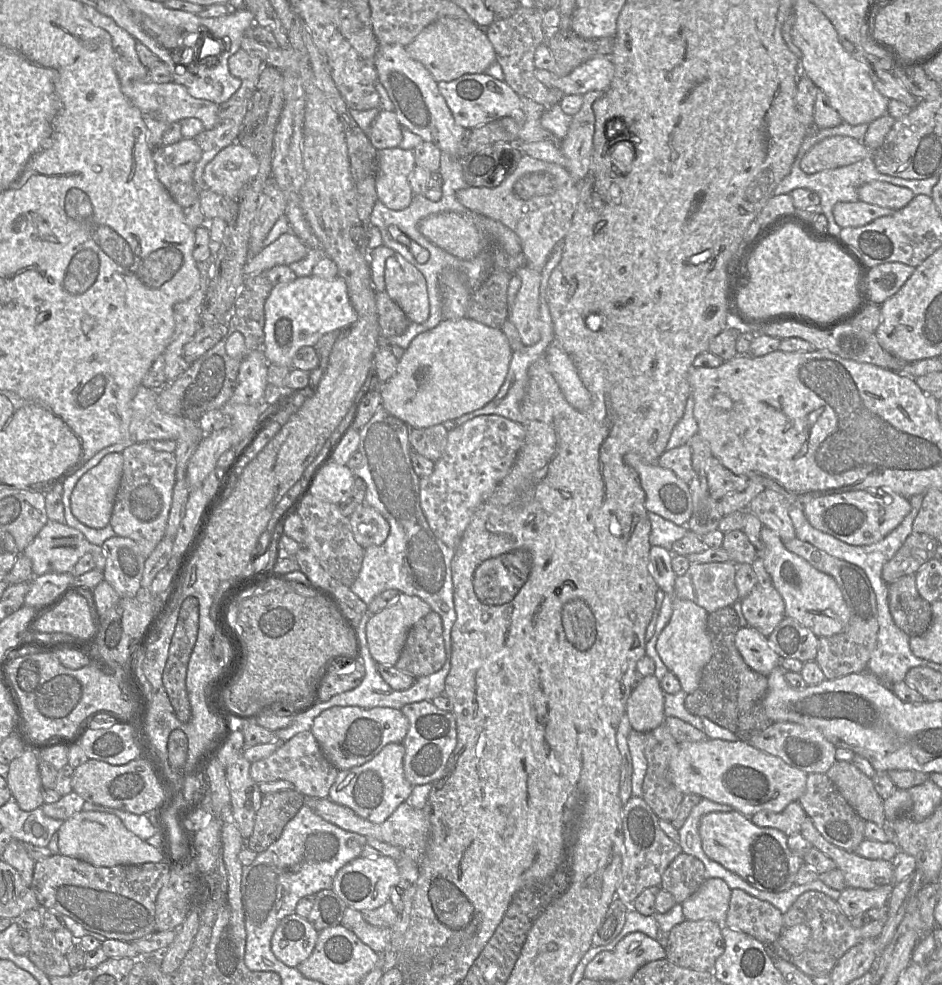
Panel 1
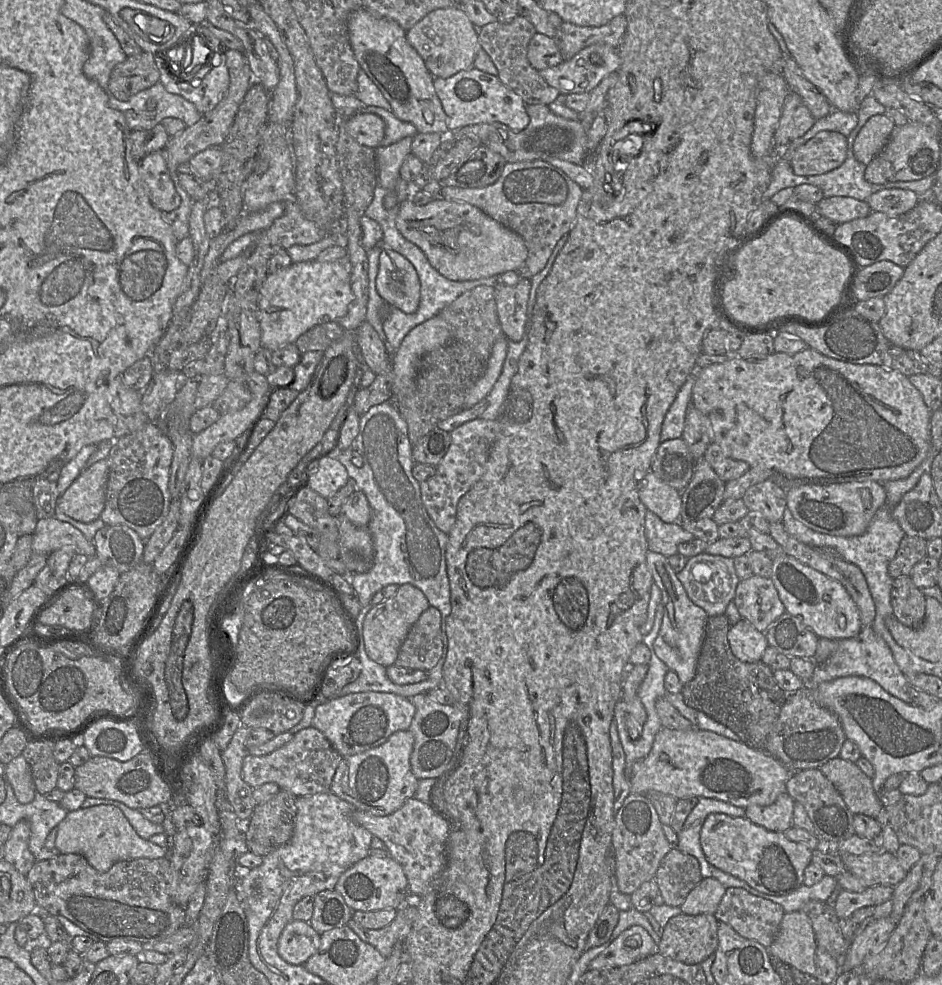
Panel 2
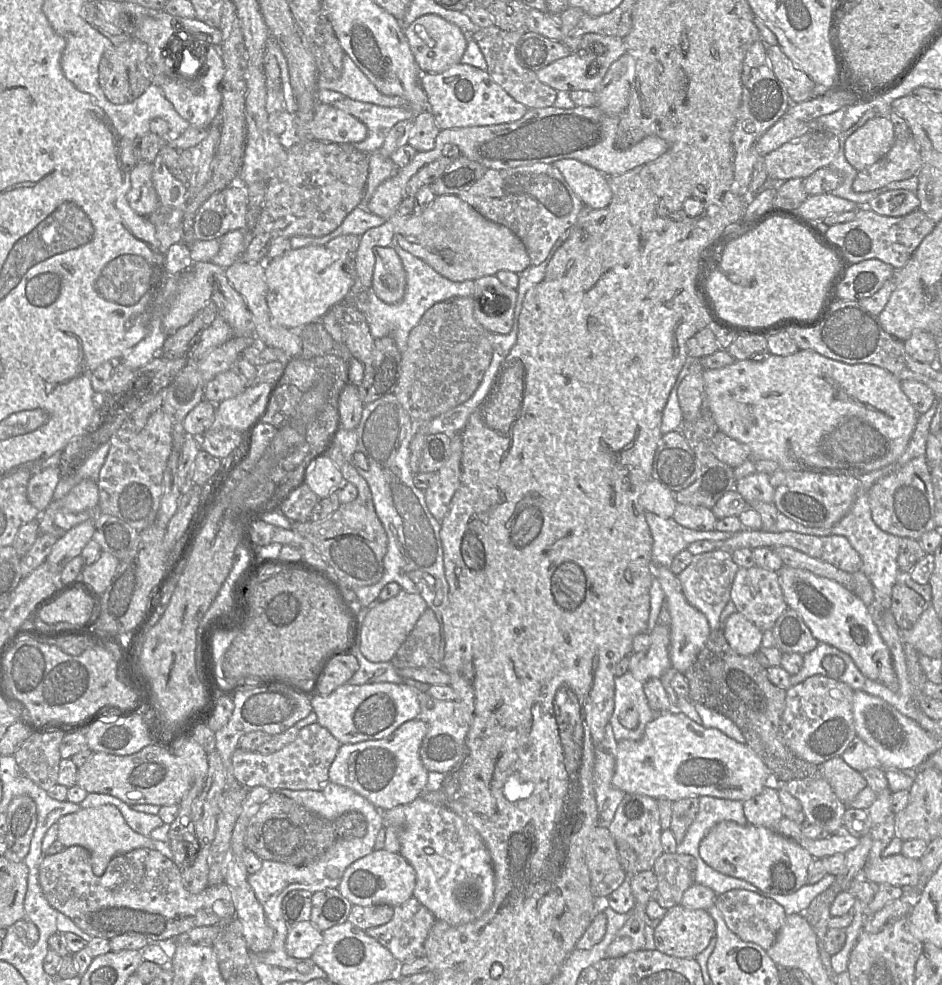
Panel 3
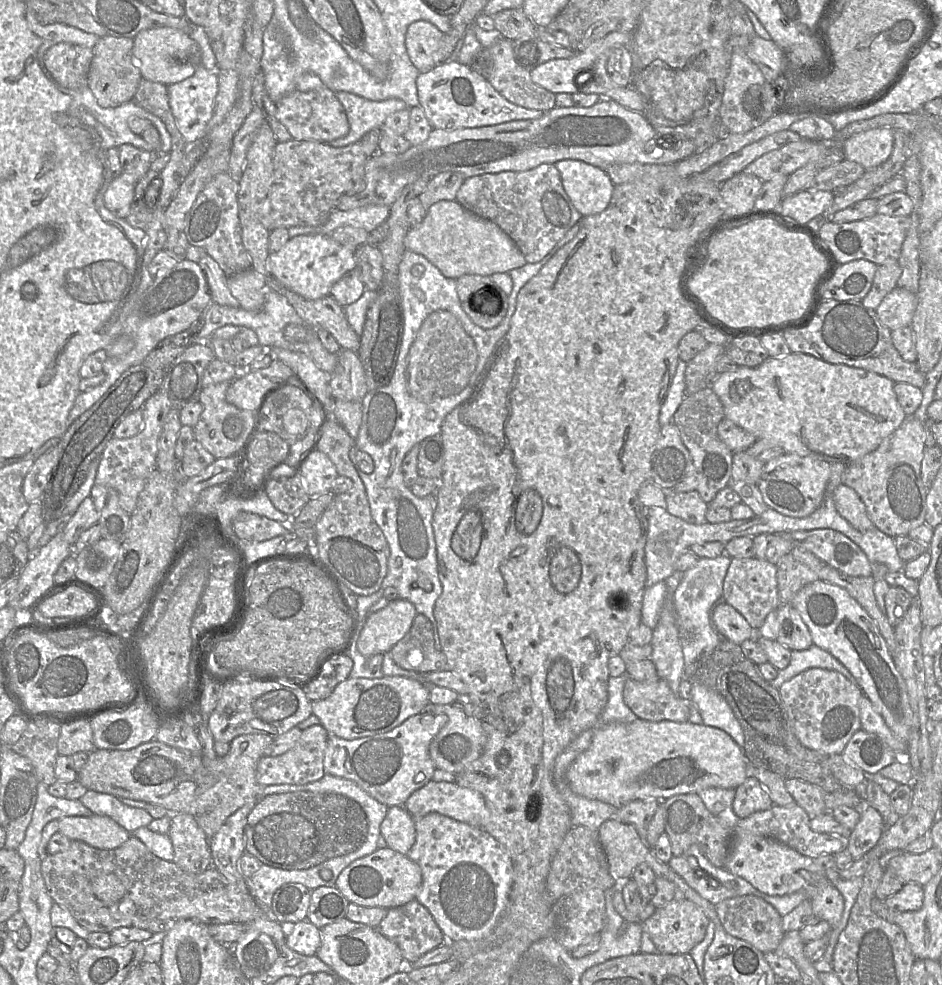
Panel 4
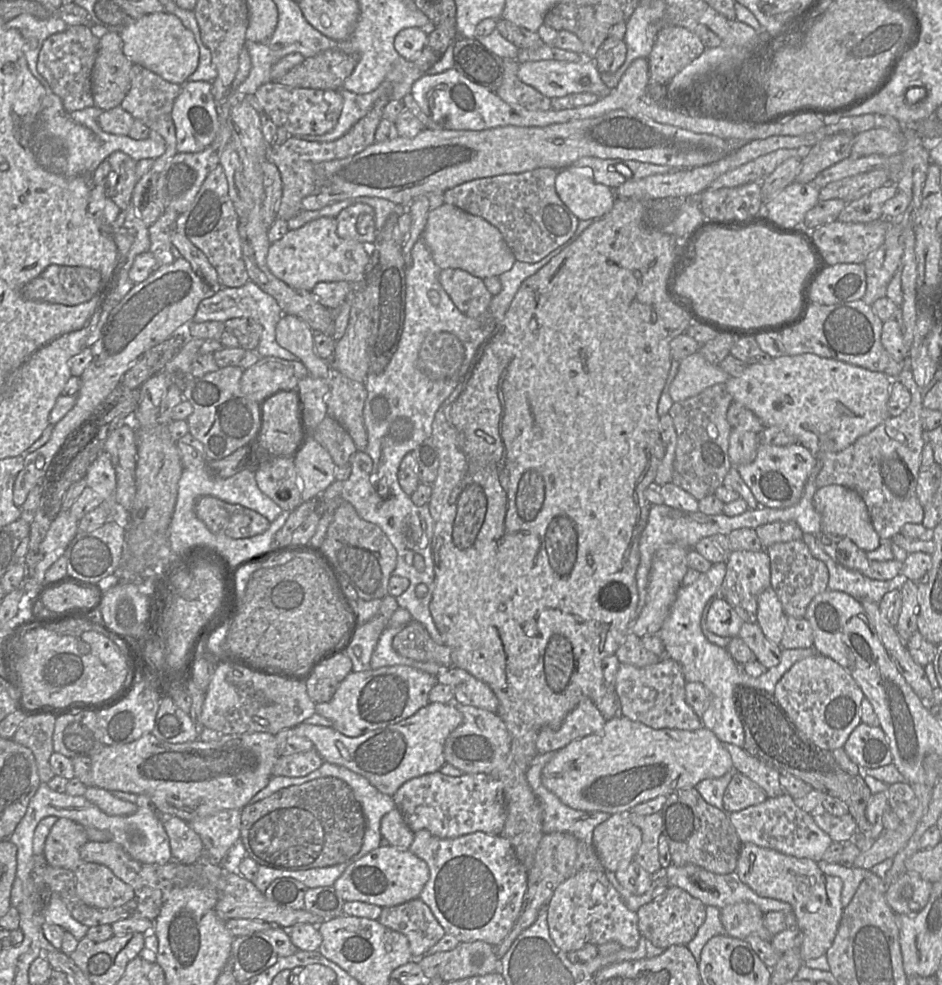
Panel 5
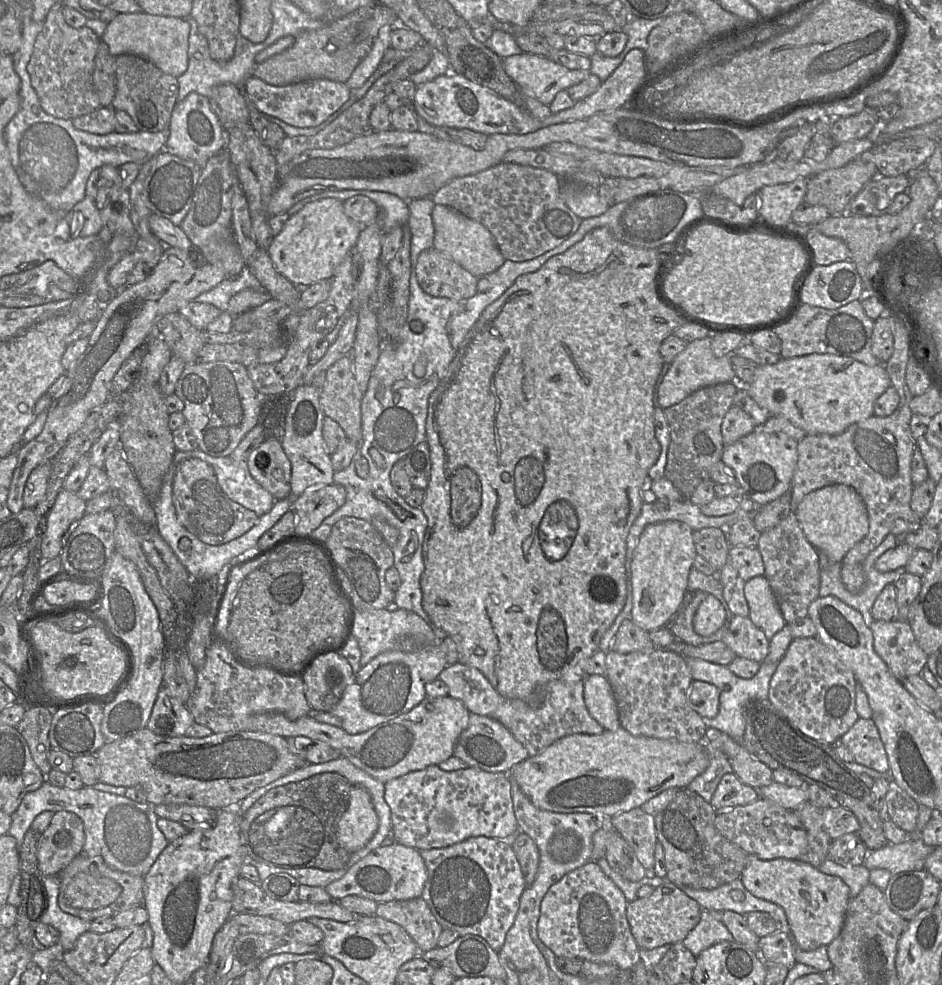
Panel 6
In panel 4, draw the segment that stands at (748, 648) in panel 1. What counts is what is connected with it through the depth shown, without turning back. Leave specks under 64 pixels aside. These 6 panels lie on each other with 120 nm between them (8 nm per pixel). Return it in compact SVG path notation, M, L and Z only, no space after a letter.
M728 603L720 604L713 613L713 628L717 634L737 645L752 639L757 632L747 620Z

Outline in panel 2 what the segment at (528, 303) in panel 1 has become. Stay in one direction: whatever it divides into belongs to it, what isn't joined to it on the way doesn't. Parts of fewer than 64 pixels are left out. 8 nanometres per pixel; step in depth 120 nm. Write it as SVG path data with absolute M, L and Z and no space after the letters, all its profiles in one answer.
M521 277L515 286L507 286L498 281L494 286L497 315L504 336L519 342L528 328L527 307L531 290L531 281Z

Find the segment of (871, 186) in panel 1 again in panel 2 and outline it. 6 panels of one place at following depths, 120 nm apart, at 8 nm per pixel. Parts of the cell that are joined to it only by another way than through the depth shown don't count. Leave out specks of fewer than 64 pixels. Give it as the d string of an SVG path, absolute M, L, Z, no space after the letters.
M884 189L866 199L872 212L882 212L888 216L899 216L912 210L920 197L908 189Z

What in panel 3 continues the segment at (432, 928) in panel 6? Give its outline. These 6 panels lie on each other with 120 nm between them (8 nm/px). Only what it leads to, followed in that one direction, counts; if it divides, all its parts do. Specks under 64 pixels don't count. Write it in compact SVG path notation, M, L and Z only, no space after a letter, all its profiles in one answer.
M415 897L393 907L392 919L365 932L377 940L401 963L425 956L424 944L437 921L435 916Z

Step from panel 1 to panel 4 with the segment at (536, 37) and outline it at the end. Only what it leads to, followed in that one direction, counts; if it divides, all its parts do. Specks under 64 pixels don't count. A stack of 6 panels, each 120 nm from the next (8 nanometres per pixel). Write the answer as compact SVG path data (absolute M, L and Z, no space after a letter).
M501 38L491 47L484 49L489 51L493 60L492 72L487 79L509 102L544 112L556 106L556 94L535 84L530 71L516 62L513 40Z

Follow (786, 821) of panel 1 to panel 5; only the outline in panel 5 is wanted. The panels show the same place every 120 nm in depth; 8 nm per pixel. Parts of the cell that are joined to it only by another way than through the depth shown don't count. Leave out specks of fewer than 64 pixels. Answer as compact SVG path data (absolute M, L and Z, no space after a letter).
M734 773L723 795L723 808L727 813L737 812L760 804L767 799L764 790L747 776Z

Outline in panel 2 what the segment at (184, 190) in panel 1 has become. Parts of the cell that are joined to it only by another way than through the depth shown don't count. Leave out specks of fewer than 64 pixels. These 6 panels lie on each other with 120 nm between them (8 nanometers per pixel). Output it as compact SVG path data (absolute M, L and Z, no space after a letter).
M164 151L146 154L139 161L139 173L155 208L166 213L179 207L181 197L170 176Z

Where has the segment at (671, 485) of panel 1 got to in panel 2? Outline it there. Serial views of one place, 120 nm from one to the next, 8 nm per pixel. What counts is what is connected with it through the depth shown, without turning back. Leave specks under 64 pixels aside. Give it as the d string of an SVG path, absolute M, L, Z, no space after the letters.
M652 470L645 473L639 481L639 498L662 521L680 522L681 492L665 483Z

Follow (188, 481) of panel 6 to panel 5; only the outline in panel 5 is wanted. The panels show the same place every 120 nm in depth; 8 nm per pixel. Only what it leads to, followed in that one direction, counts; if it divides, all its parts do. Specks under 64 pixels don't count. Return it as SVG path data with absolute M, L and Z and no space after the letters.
M213 496L199 498L195 513L210 532L232 539L245 539L262 534L271 524L267 518L251 509Z

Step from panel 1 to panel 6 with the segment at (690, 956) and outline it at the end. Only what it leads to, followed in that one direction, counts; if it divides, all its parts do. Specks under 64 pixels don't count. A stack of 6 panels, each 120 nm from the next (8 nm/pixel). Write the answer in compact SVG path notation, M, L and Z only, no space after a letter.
M667 880L657 886L649 897L638 897L628 902L626 907L626 917L631 933L639 948L645 950L681 943L698 924L700 912L701 907L695 900Z

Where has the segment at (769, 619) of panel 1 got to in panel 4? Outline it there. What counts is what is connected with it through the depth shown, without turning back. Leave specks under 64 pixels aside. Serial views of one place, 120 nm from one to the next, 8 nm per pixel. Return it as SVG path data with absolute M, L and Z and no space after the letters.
M732 558L723 584L723 598L734 607L755 630L763 625L767 615L781 605L778 594L776 566L753 558Z

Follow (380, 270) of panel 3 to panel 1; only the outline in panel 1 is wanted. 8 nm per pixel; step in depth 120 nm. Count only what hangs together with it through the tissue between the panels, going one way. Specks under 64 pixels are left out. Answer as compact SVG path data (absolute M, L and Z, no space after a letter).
M399 253L387 258L385 291L410 322L424 323L429 317L429 298L423 274Z

